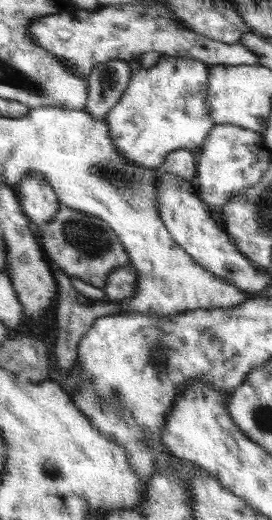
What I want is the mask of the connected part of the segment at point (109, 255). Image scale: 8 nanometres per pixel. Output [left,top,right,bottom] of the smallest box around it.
[39,205,129,288]

